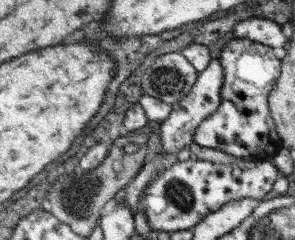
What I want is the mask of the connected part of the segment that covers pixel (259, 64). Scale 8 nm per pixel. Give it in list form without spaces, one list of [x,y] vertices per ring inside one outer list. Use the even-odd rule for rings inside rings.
[[[231,38],[220,53],[225,69],[225,85],[221,89],[220,109],[196,129],[194,142],[245,159],[271,155],[277,147],[275,125],[268,111],[267,93],[279,77],[279,59],[261,42]]]

